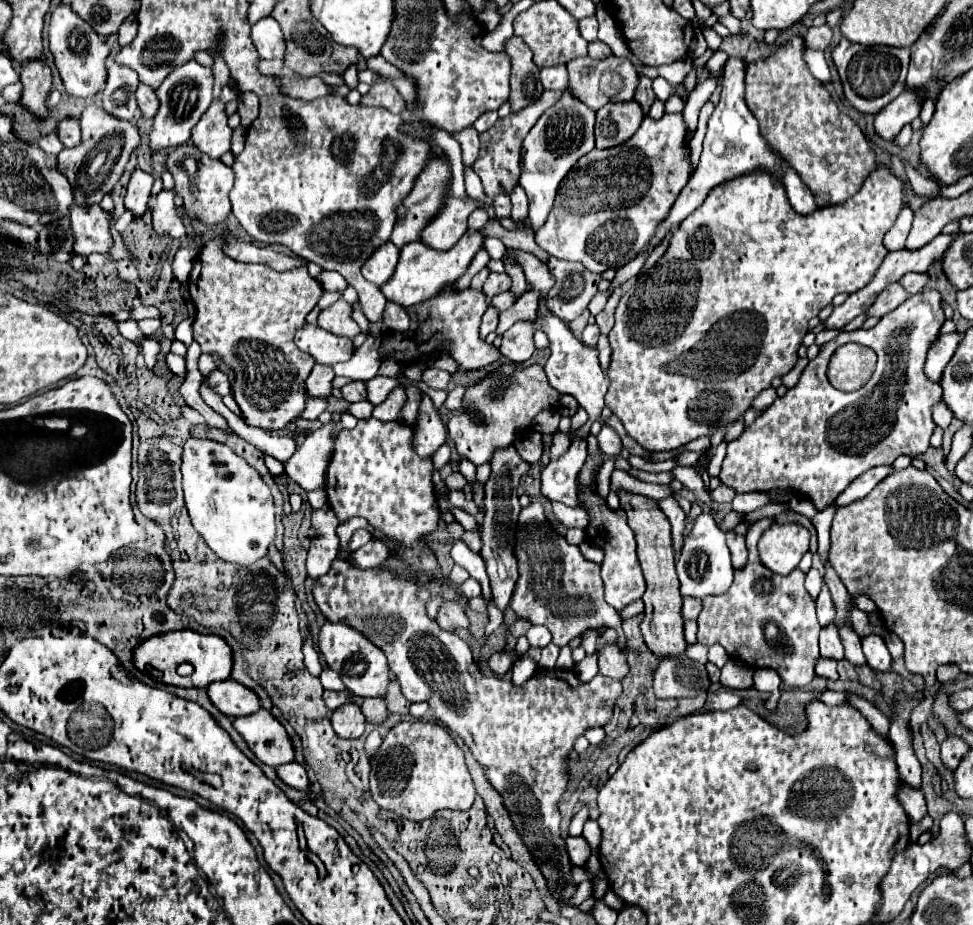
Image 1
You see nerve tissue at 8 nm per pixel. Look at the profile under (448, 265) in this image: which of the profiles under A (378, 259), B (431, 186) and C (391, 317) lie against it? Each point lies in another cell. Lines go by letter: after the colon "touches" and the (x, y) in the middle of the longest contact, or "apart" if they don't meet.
A: touches (394, 269)
B: touches (408, 242)
C: touches (397, 303)

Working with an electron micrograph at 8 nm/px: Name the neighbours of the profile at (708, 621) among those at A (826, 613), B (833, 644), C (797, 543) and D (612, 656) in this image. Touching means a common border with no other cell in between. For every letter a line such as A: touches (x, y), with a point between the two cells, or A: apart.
A: touches (816, 616)
B: touches (818, 644)
C: touches (760, 560)
D: apart

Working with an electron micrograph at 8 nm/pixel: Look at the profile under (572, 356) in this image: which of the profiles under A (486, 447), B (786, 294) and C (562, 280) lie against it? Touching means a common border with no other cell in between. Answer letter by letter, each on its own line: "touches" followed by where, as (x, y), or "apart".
A: touches (549, 381)
B: touches (607, 388)
C: touches (554, 314)

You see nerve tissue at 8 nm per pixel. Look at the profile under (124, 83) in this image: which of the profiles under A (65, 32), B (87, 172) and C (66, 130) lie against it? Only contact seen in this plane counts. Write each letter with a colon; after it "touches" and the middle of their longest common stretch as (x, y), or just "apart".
A: touches (106, 79)
B: touches (113, 115)
C: apart

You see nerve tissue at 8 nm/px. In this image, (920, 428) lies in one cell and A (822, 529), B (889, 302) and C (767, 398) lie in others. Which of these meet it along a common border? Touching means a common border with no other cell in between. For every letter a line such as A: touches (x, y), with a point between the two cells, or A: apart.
A: touches (826, 508)
B: touches (895, 307)
C: touches (770, 404)

